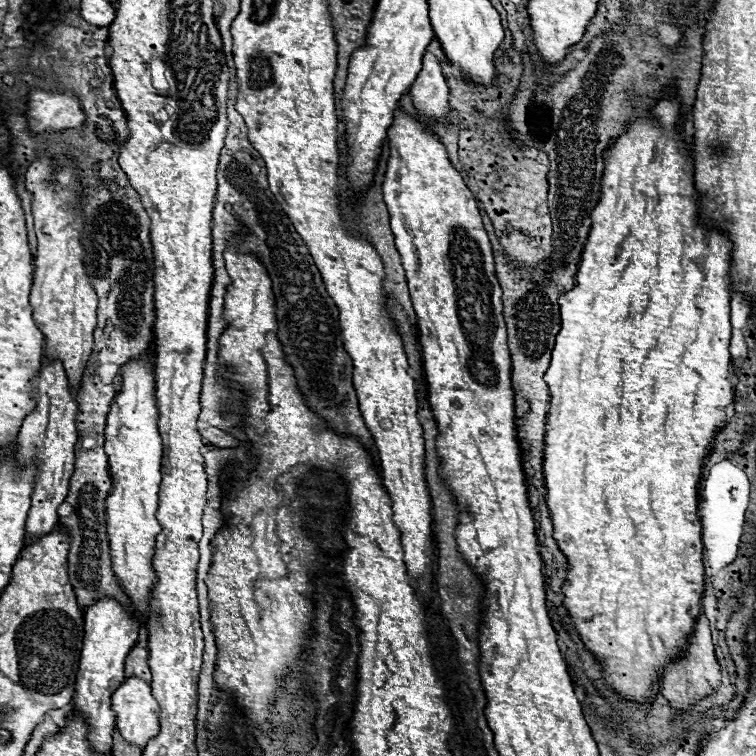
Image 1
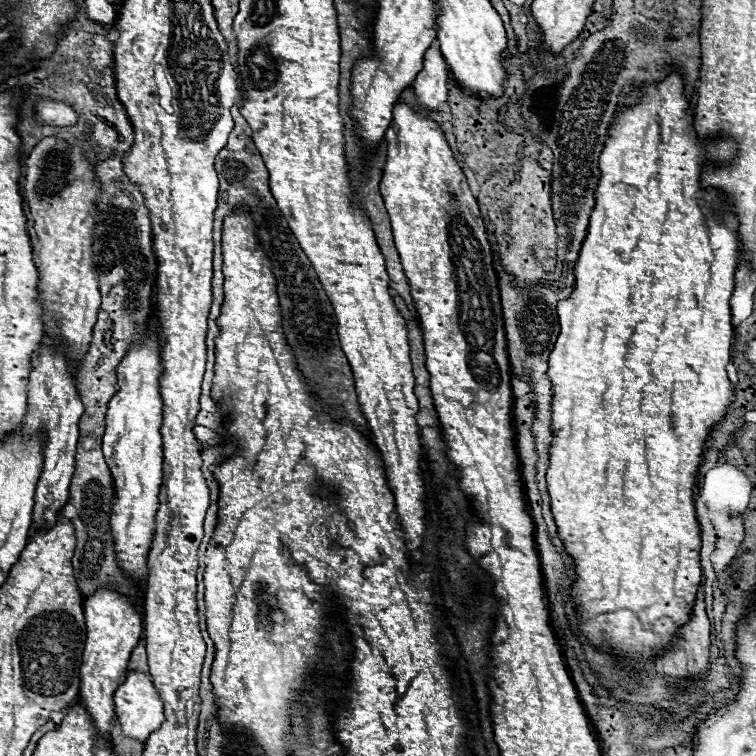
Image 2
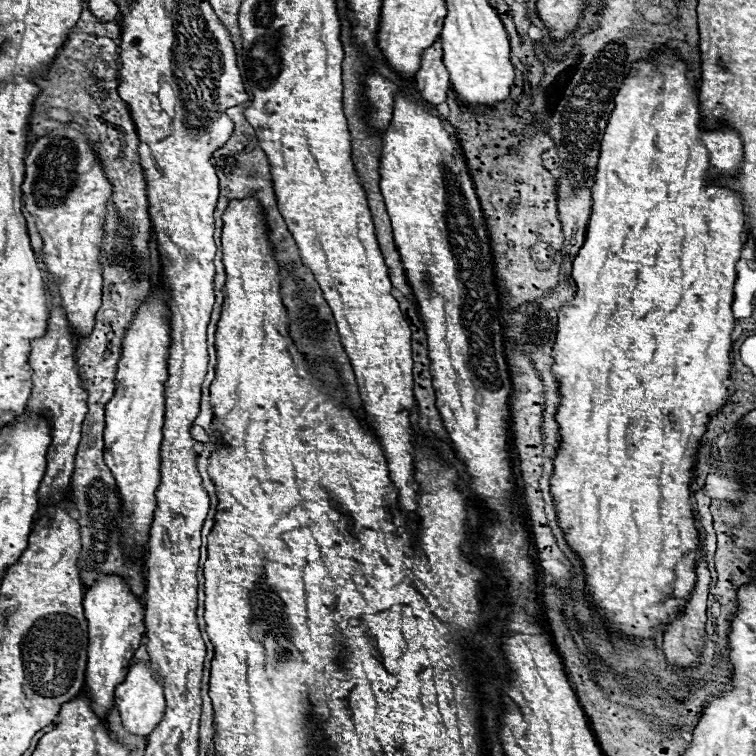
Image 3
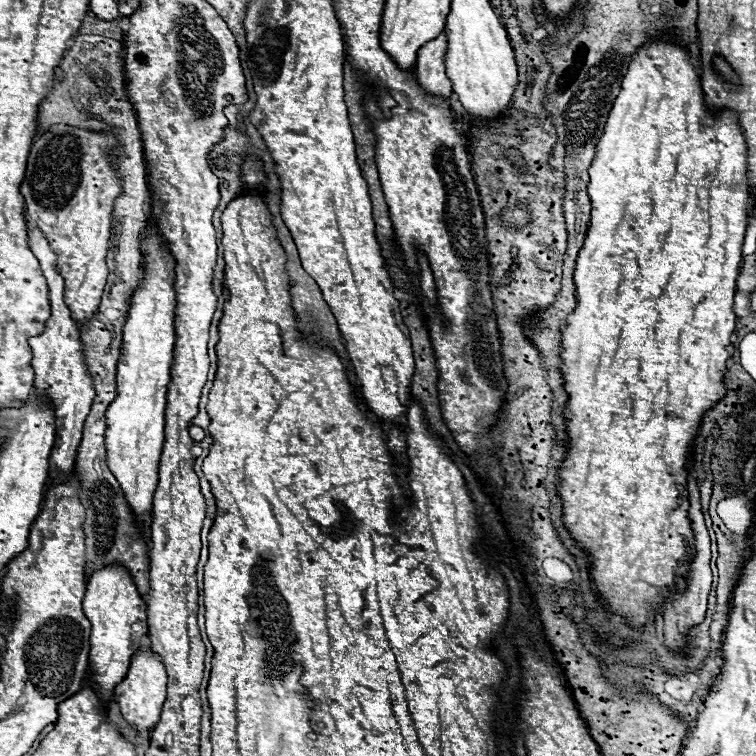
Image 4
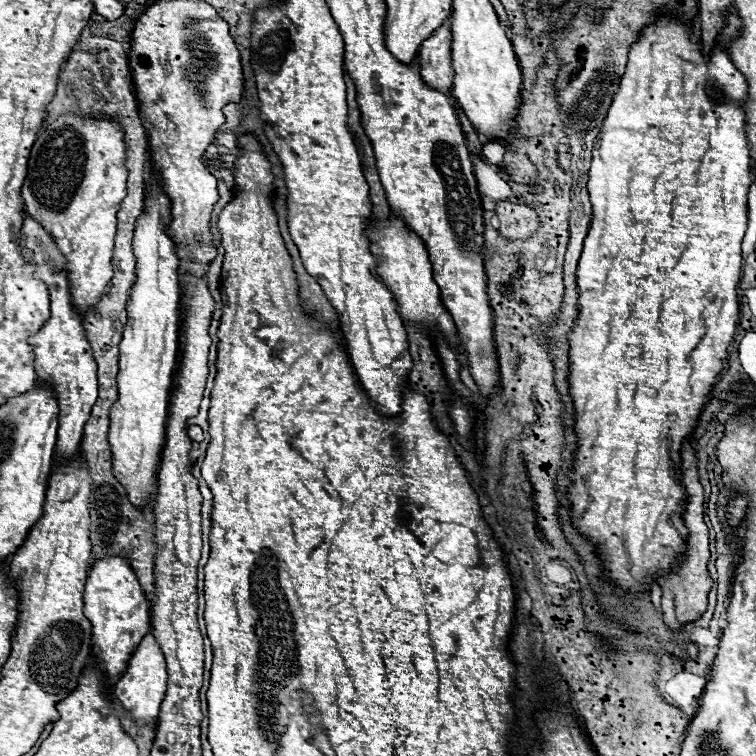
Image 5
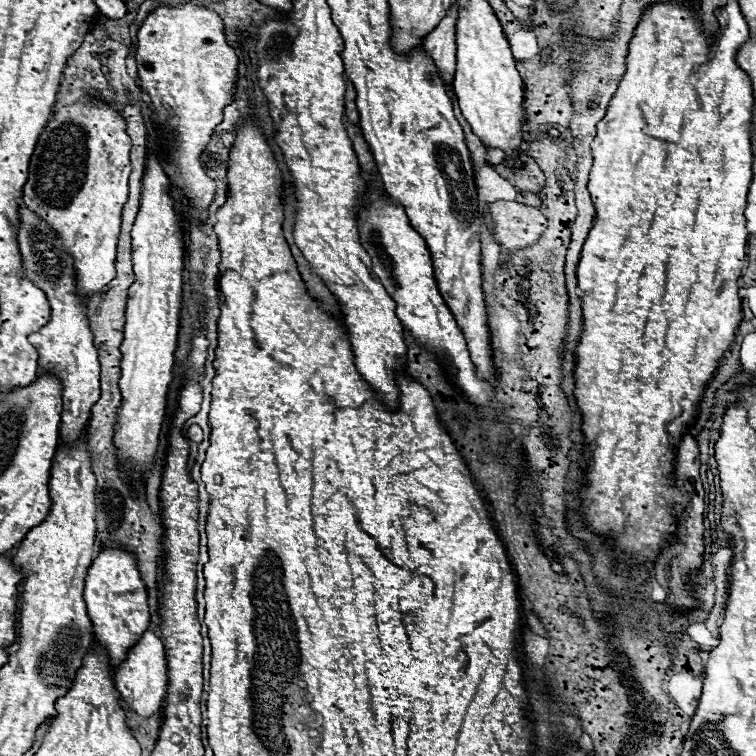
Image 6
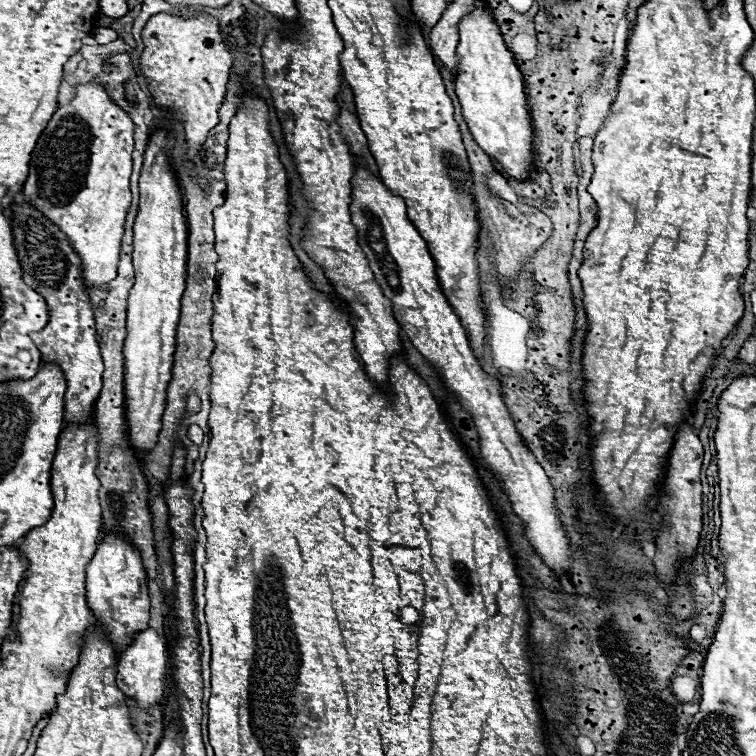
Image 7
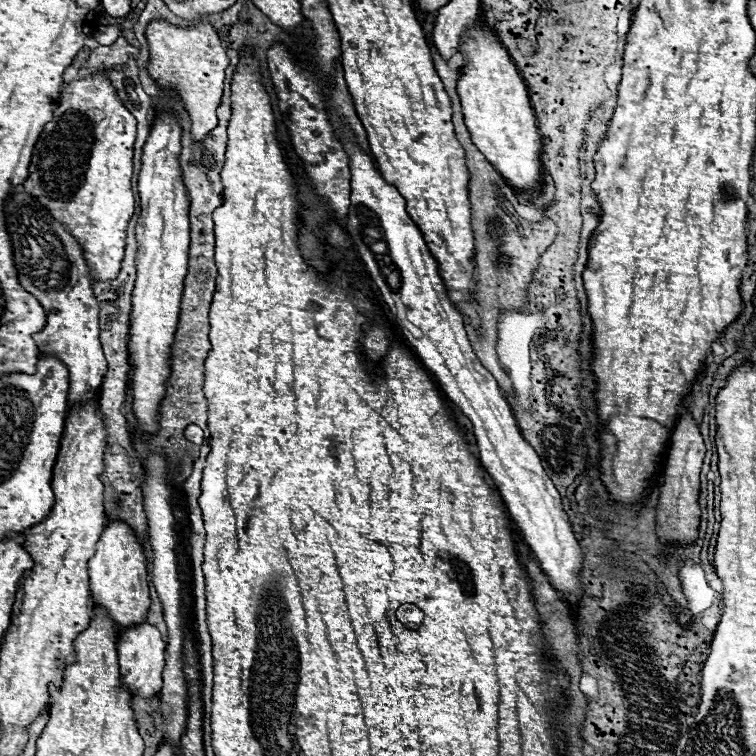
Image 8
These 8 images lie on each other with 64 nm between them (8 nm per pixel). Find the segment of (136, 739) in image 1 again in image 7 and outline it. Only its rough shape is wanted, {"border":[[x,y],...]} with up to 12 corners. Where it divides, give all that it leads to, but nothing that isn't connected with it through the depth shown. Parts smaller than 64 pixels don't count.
{"border":[[146,628],[118,656],[118,688],[138,706],[164,698],[168,646]]}

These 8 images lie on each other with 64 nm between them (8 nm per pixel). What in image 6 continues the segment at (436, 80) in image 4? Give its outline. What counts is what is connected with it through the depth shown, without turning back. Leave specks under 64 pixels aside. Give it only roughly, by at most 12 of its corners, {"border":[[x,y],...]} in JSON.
{"border":[[454,4],[446,18],[424,38],[436,74],[448,86],[456,66]]}

